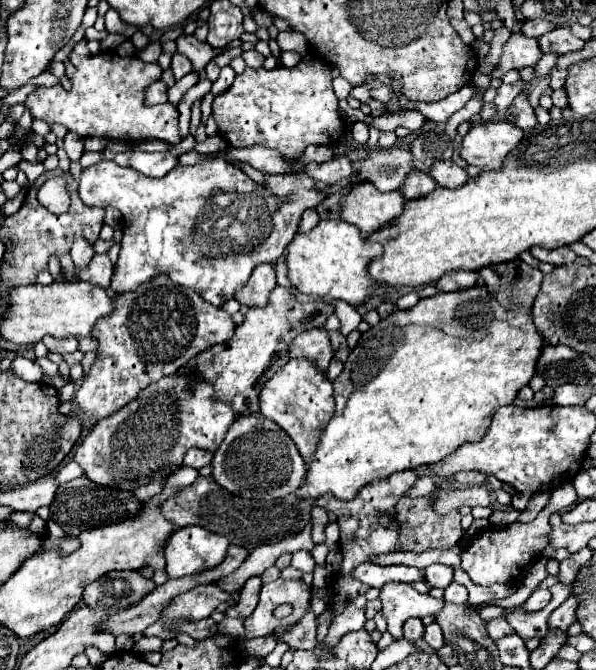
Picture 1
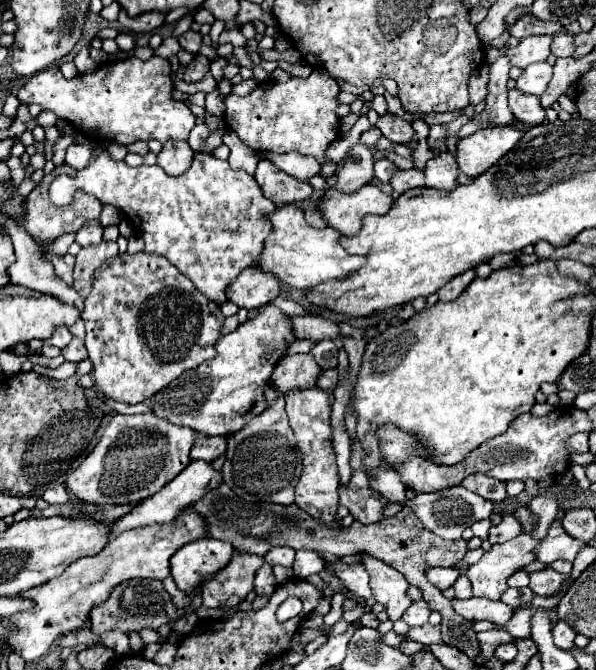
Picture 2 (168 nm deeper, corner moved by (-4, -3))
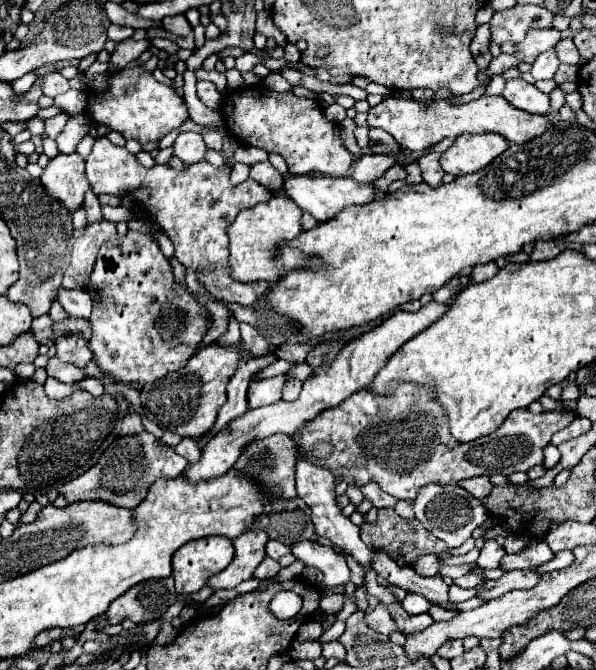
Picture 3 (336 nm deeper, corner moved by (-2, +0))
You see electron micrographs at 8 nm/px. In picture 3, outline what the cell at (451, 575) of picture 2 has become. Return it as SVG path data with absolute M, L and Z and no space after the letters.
M424 555L422 559L418 559L418 563L414 563L414 571L418 571L418 575L424 575L424 577L438 575L438 569L440 569L440 563L436 555Z

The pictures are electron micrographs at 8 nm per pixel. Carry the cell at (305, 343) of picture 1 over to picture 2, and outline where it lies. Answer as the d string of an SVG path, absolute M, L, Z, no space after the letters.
M292 354L278 362L270 384L278 390L278 396L284 396L290 388L314 388L320 374L322 368L312 354Z

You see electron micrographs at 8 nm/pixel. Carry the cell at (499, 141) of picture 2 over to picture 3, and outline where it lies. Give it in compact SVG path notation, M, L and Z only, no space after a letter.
M462 133L456 137L452 147L448 147L442 157L440 165L446 173L456 177L466 173L476 173L484 169L492 159L496 159L502 151L506 151L508 141L496 133L482 133L482 135L468 135Z

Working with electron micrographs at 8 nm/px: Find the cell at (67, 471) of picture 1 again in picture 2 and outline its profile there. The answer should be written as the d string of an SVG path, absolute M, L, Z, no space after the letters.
M52 484L42 492L42 498L48 504L62 504L68 500L68 488L64 484Z

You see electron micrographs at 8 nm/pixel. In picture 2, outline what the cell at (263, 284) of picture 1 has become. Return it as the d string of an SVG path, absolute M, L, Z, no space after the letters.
M250 266L238 274L238 278L228 286L228 300L240 308L254 310L266 306L280 294L280 284L272 274L264 274L258 266Z

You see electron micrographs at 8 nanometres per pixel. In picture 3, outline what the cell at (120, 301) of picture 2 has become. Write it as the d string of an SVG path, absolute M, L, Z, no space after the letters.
M128 231L126 235L114 235L100 247L90 279L90 291L94 301L94 311L90 315L90 349L96 365L116 381L138 381L140 385L146 385L166 373L182 369L208 331L204 319L206 307L196 303L196 299L174 281L168 259L148 233Z

